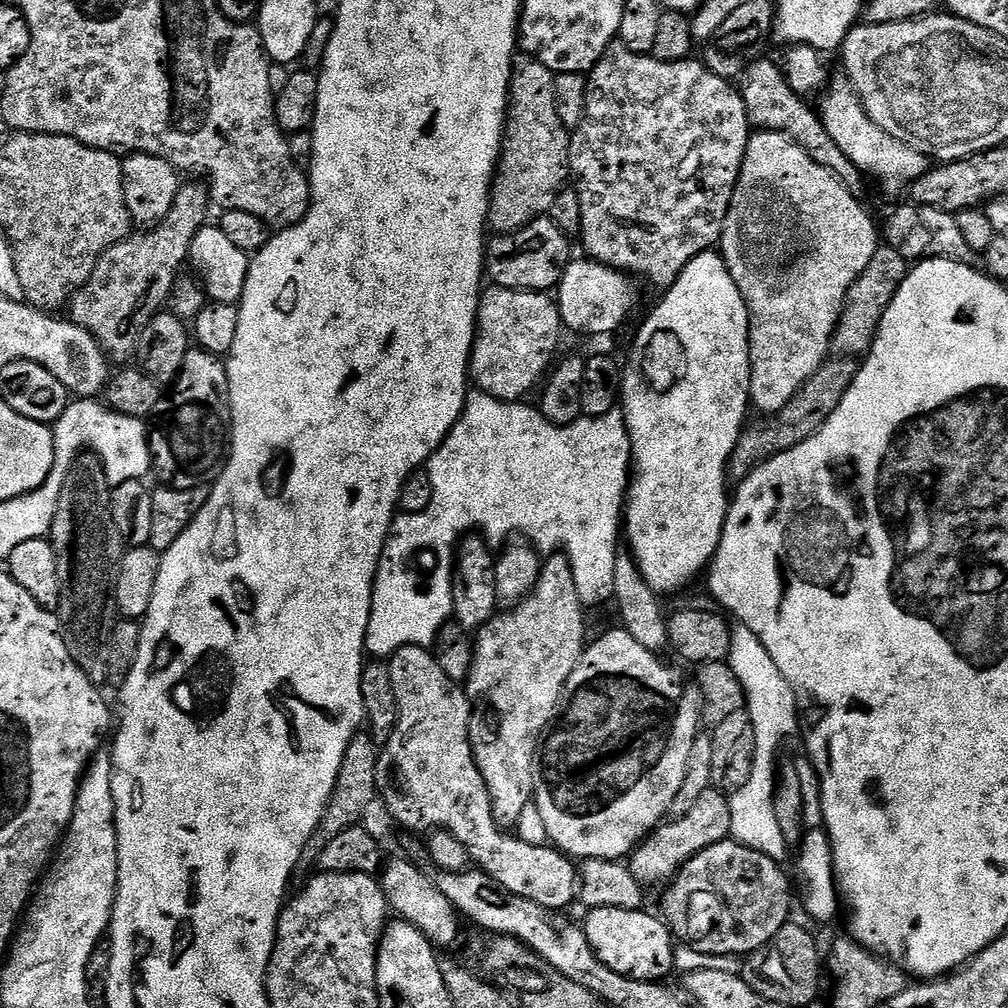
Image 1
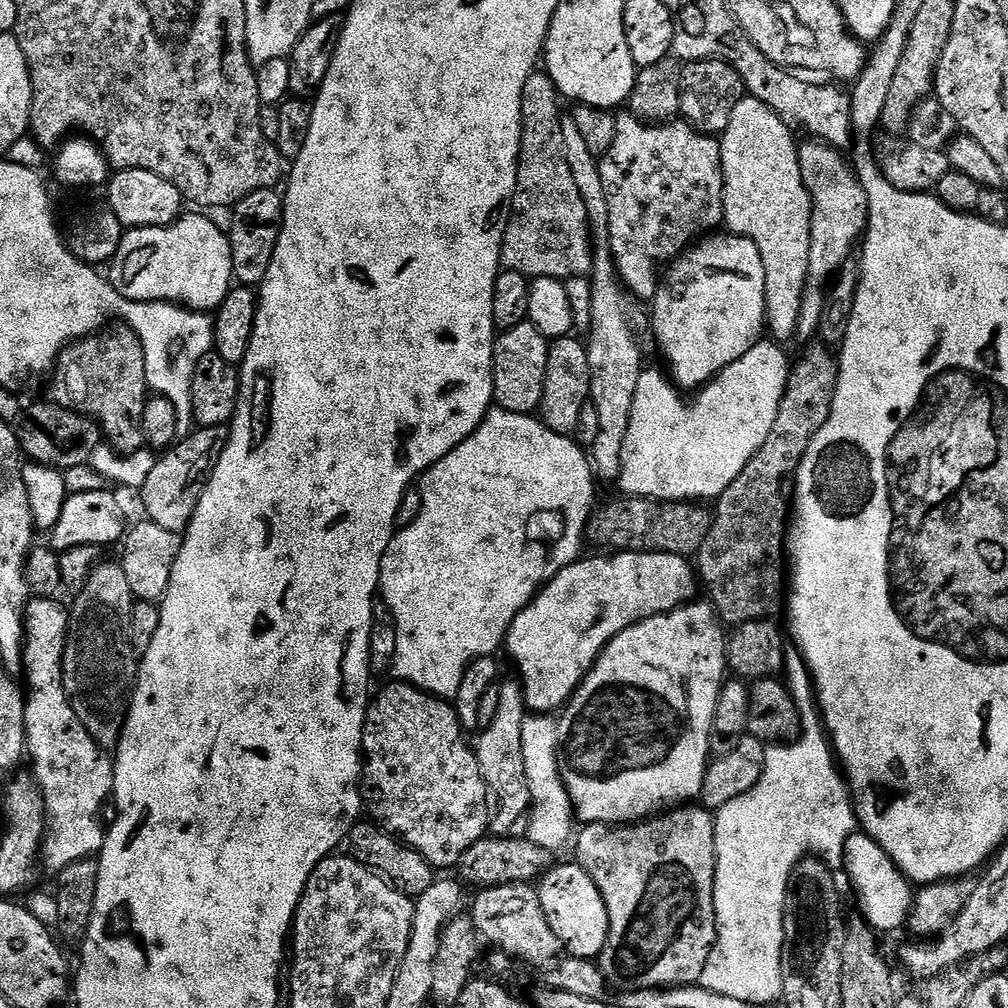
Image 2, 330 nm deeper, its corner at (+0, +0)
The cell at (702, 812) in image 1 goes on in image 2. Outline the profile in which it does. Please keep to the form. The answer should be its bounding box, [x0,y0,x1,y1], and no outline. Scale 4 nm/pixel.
[575,806,716,993]

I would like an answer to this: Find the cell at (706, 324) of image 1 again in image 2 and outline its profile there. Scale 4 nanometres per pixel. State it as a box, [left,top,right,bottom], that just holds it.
[650,235,766,390]

